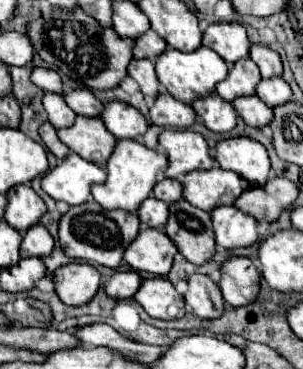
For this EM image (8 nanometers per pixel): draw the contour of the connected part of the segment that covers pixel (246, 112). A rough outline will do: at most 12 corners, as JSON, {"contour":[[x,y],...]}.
{"contour":[[237,97],[233,107],[251,127],[271,121],[271,109],[259,97]]}

